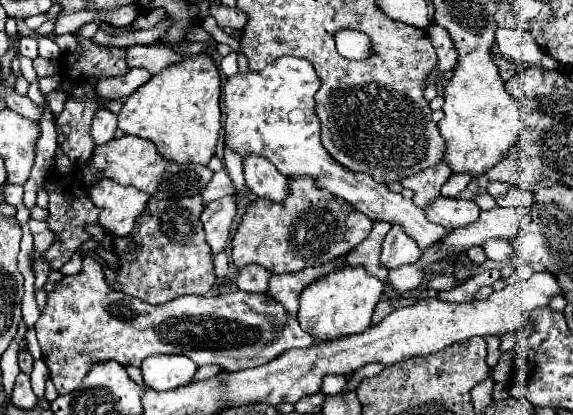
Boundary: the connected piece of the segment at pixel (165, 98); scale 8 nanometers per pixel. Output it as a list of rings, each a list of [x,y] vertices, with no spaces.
[[[190,55],[182,63],[172,65],[158,75],[154,75],[148,83],[136,89],[128,99],[124,99],[122,109],[118,113],[118,129],[126,135],[136,135],[152,141],[158,153],[174,163],[186,165],[208,165],[208,161],[216,153],[218,133],[220,133],[220,73],[208,55]]]

